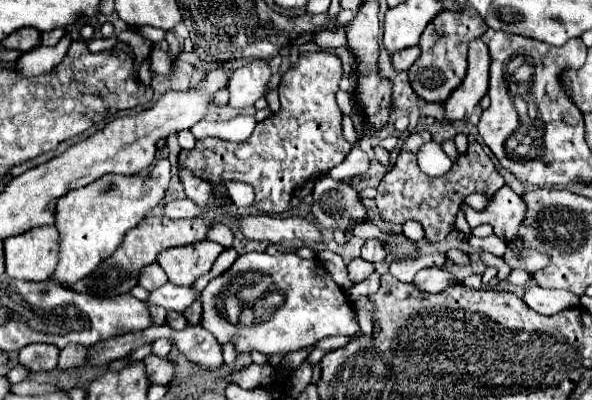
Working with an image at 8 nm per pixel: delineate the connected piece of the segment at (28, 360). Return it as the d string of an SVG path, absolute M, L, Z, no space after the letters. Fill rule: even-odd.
M28 345L20 351L20 363L34 373L50 371L58 363L58 353L56 345Z

